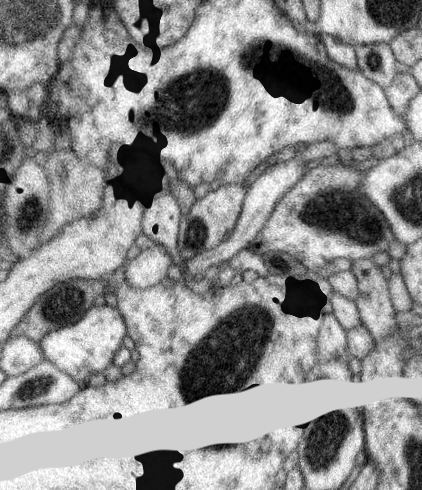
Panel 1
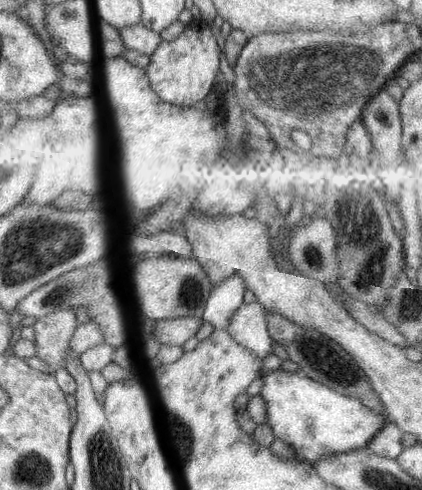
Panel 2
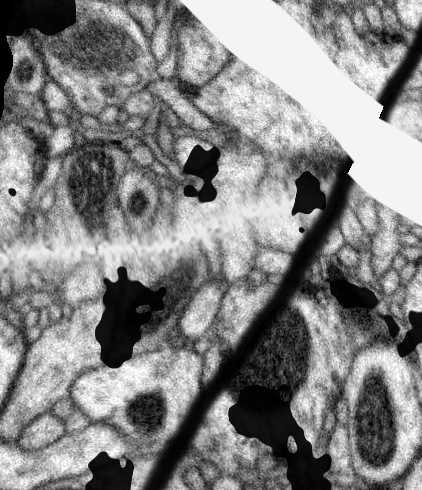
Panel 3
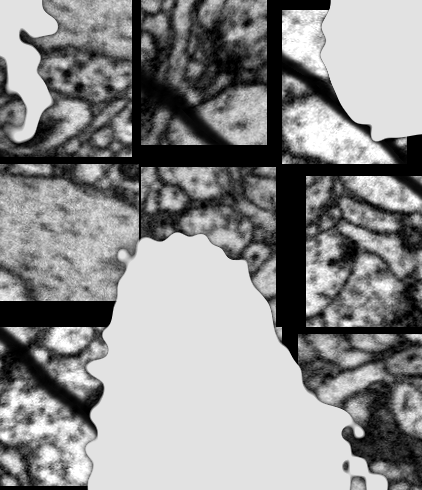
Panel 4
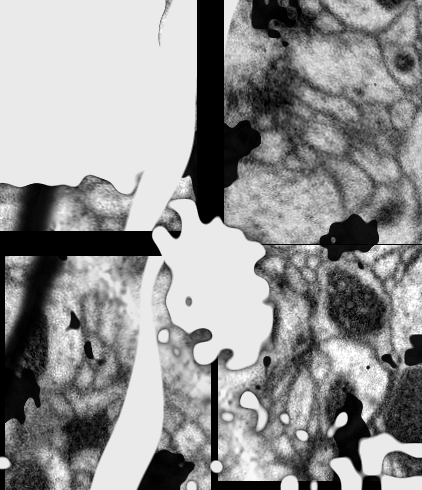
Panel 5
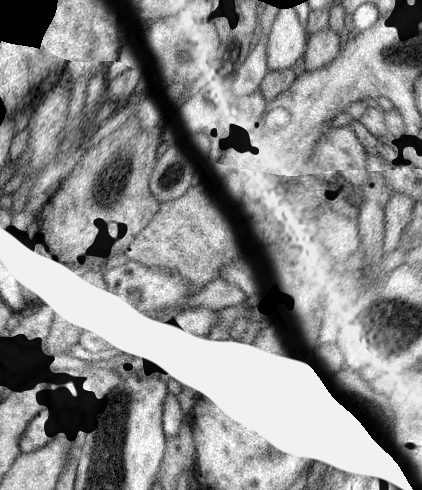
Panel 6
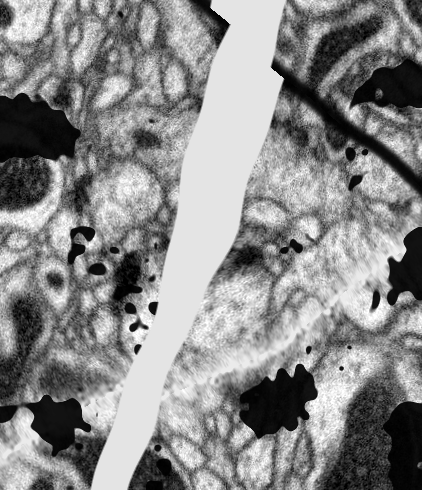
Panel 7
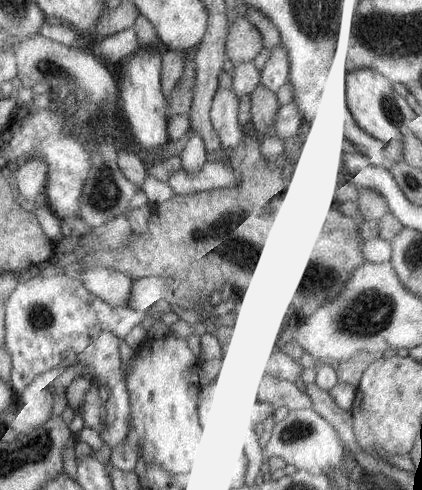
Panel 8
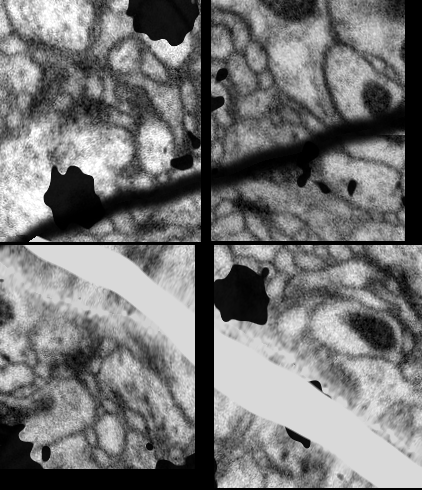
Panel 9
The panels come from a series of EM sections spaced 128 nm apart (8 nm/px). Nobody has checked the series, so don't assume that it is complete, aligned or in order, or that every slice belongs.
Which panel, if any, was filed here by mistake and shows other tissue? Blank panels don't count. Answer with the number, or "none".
4

